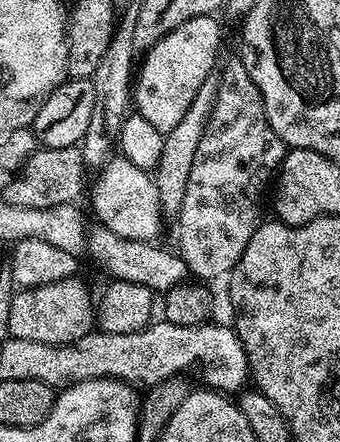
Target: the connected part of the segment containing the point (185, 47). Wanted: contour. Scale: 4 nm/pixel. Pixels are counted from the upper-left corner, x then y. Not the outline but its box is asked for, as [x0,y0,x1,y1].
[135,16,221,133]

